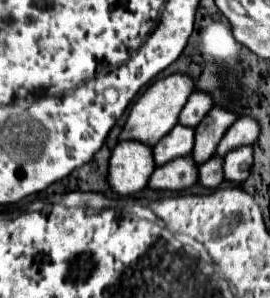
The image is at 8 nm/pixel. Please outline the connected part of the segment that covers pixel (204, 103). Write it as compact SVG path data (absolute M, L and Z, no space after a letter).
M195 90L195 92L189 96L185 108L181 110L181 120L179 120L179 124L197 126L197 124L203 120L203 116L211 110L211 106L213 106L213 96L211 96L209 92L205 92L205 90Z

